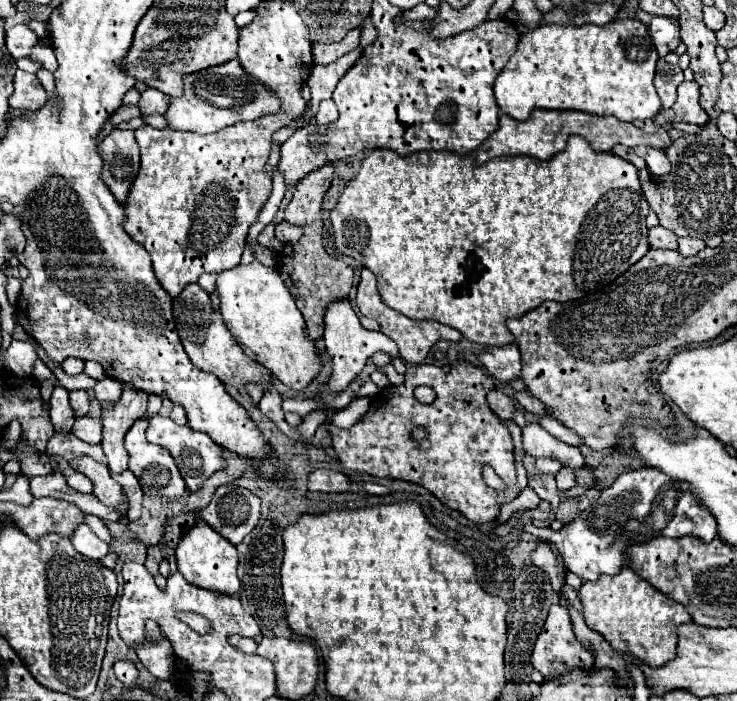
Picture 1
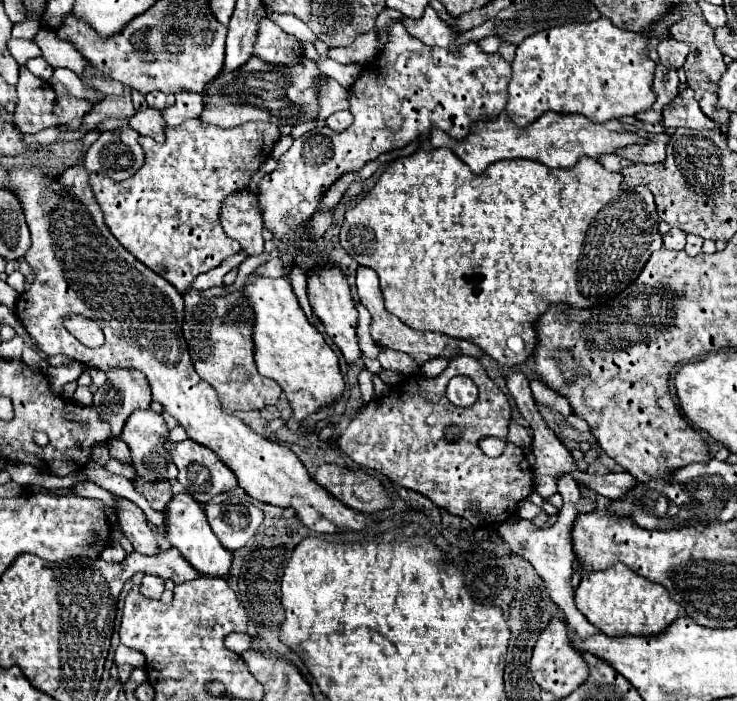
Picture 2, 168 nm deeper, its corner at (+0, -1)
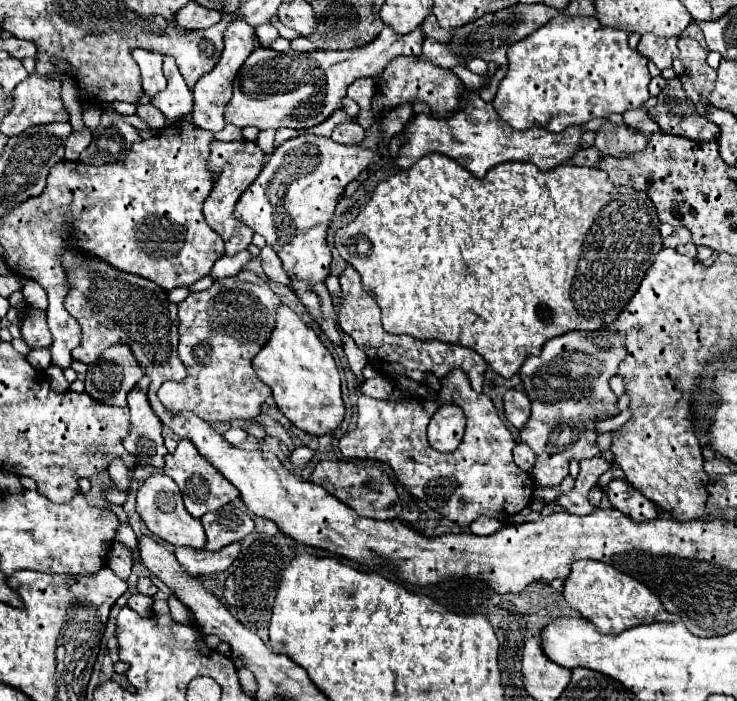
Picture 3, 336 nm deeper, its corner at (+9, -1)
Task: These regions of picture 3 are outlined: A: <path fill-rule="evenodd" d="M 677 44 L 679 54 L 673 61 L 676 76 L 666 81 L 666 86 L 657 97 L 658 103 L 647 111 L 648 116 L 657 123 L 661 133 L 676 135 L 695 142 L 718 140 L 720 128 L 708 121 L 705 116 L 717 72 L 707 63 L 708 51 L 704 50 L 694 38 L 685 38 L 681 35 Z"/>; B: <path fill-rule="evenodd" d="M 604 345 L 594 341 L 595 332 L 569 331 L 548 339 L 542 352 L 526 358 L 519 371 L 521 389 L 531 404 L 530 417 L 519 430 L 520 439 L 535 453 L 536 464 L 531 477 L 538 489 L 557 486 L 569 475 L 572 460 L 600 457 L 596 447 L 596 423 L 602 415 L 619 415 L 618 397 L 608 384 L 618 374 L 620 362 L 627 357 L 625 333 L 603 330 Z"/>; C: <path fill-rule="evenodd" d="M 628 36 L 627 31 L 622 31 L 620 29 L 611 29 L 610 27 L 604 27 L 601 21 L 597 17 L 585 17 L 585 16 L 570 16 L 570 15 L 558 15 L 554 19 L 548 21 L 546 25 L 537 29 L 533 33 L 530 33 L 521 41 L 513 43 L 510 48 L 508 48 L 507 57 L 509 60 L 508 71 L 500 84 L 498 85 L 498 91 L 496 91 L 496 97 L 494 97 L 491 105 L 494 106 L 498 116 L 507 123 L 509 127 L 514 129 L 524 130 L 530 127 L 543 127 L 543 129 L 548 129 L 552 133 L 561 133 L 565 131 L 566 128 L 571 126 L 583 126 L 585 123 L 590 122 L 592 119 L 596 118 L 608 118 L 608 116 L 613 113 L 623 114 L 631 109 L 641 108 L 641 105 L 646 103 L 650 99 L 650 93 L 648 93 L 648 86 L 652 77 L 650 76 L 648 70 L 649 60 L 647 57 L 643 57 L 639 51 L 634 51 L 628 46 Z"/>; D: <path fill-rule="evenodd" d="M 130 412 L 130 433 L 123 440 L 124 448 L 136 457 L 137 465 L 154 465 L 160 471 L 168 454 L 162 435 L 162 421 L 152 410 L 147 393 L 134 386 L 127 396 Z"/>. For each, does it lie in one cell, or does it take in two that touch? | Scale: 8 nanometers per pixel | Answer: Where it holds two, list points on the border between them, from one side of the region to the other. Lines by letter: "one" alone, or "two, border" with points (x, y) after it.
A: two, border (676, 75), (685, 94), (695, 108), (704, 116)
B: one
C: one
D: one

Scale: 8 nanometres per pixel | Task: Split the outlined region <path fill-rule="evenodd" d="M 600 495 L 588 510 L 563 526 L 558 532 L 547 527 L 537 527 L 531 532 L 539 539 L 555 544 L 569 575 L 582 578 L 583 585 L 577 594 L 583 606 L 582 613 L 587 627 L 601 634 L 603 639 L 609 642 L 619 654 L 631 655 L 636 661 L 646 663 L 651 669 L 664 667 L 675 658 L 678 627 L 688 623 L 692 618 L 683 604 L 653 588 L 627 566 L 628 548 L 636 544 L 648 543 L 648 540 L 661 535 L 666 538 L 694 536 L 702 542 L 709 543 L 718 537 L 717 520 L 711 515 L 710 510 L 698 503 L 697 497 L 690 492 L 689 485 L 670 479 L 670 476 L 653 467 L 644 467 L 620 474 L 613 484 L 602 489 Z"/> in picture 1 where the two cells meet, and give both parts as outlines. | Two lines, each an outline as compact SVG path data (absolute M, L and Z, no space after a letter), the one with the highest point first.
M644 467L620 474L613 484L602 489L600 495L588 510L558 532L547 527L531 530L535 537L555 544L569 575L579 576L583 581L618 574L628 565L628 548L648 543L657 536L694 536L705 543L718 537L715 516L698 503L689 485L670 479L657 468Z
M628 566L618 574L601 575L600 579L582 584L577 594L587 627L601 634L616 652L631 655L651 669L664 667L675 658L678 627L692 619L683 604L653 588Z

